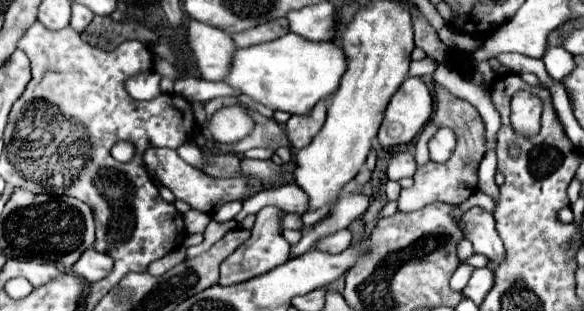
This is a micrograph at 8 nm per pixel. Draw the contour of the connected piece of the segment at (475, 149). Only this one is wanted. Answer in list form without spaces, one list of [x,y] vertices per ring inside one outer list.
[[[435,82],[435,96],[437,96],[437,110],[431,118],[431,124],[447,126],[447,128],[455,130],[455,134],[459,134],[459,144],[449,162],[445,162],[445,164],[429,162],[415,172],[415,184],[407,190],[401,190],[401,196],[397,200],[401,212],[415,212],[433,202],[461,204],[477,190],[477,170],[479,170],[479,162],[485,156],[485,144],[487,144],[485,124],[475,106],[453,96],[447,88],[443,88],[437,82]]]

